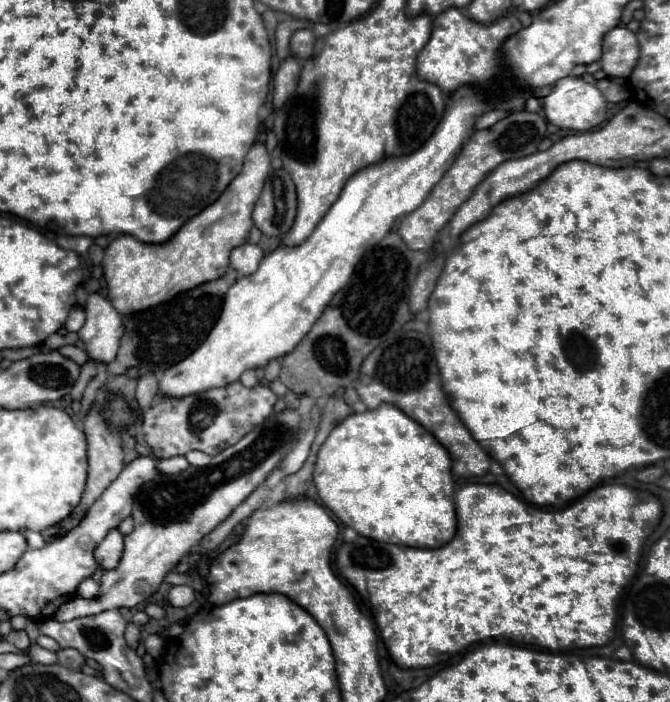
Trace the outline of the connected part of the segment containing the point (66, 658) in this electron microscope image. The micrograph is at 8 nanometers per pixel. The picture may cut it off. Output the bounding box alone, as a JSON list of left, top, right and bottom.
[57,649,85,671]

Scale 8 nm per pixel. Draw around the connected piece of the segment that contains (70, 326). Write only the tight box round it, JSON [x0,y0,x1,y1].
[65,305,85,331]

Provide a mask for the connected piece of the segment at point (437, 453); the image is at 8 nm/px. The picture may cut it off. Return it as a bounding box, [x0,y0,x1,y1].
[313,403,457,549]

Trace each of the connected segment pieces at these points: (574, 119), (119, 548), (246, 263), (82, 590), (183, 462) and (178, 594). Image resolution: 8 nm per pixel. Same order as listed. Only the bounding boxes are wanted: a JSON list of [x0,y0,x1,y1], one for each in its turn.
[[543,77,607,131],[95,529,123,569],[231,243,263,275],[77,579,99,599],[157,457,189,475],[167,585,195,607]]

